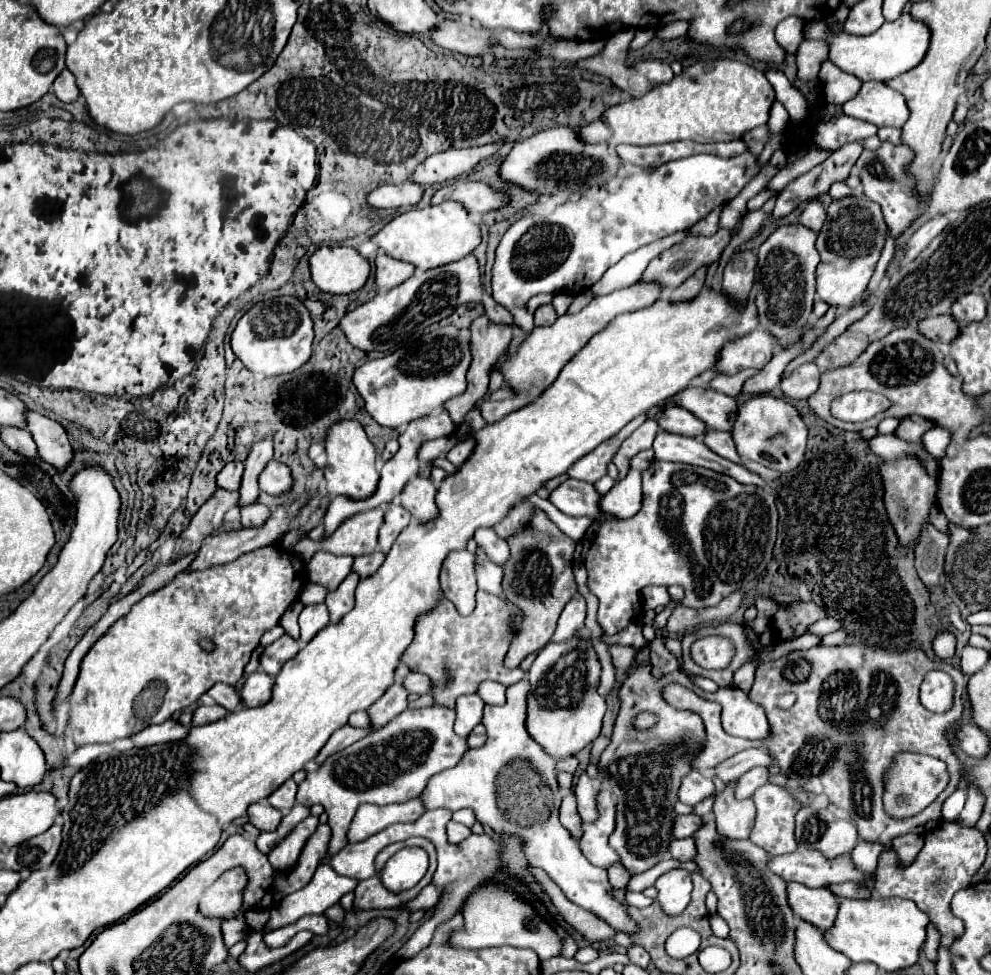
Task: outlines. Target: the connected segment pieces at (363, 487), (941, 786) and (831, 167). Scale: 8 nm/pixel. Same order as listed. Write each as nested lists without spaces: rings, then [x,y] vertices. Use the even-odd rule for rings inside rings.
[[[355,420],[337,422],[337,426],[329,430],[329,440],[325,442],[325,450],[327,450],[327,466],[325,466],[327,492],[337,496],[347,496],[351,500],[365,500],[377,492],[379,484],[377,452],[359,422]]]
[[[899,753],[893,758],[891,767],[884,775],[885,790],[883,790],[882,799],[885,812],[899,820],[911,818],[911,816],[919,814],[925,806],[929,806],[947,787],[947,782],[949,782],[949,776],[947,776],[945,764],[941,760],[923,756],[923,754]],[[903,796],[905,796],[905,802],[901,802]]]
[[[859,142],[845,144],[839,150],[835,150],[833,156],[827,158],[823,164],[815,166],[807,174],[789,182],[777,196],[777,204],[775,204],[771,218],[787,216],[801,202],[807,202],[807,200],[813,200],[813,198],[819,198],[821,194],[825,194],[833,182],[843,182],[849,176],[851,168],[857,162],[857,158],[861,156],[861,152],[863,152],[863,148]]]

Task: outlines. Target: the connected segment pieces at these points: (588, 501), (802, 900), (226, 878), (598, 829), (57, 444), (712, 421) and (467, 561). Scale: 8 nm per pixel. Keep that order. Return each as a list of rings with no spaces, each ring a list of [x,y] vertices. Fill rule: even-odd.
[[[569,478],[551,492],[549,502],[567,516],[591,516],[593,520],[599,520],[603,518],[597,508],[599,498],[593,484]]]
[[[799,882],[787,884],[789,908],[805,922],[819,930],[833,926],[837,916],[837,898],[827,888],[807,888]]]
[[[241,867],[228,870],[201,896],[201,914],[233,918],[241,910],[241,890],[245,888],[245,871]]]
[[[603,788],[599,798],[599,818],[595,822],[583,824],[583,838],[581,838],[581,852],[585,858],[601,868],[609,868],[613,862],[619,860],[617,852],[609,848],[607,838],[615,830],[615,802],[609,788]]]
[[[31,412],[27,430],[37,442],[41,458],[59,472],[67,470],[67,466],[73,462],[73,450],[71,450],[65,428],[47,416]]]
[[[685,388],[671,398],[675,406],[681,406],[705,422],[711,430],[729,430],[733,424],[733,410],[737,410],[735,398],[711,388]]]
[[[457,550],[447,556],[443,562],[443,570],[449,580],[449,590],[443,592],[447,600],[455,604],[459,614],[467,616],[473,612],[475,606],[475,592],[477,592],[477,578],[473,572],[475,556],[467,550]]]

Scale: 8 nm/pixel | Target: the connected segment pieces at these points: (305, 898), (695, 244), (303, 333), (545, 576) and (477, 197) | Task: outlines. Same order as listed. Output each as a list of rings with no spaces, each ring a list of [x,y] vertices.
[[[319,866],[305,888],[289,894],[279,908],[271,910],[265,932],[289,926],[307,914],[325,914],[327,908],[335,906],[347,892],[353,892],[355,886],[357,882],[353,878],[343,878],[333,868]]]
[[[721,228],[715,236],[685,238],[683,242],[671,246],[671,248],[665,250],[663,254],[659,254],[659,256],[647,266],[647,270],[645,270],[645,282],[657,282],[663,292],[675,290],[679,284],[685,282],[685,278],[689,278],[689,274],[693,274],[693,270],[697,270],[697,268],[701,268],[701,266],[705,266],[705,264],[713,264],[713,262],[721,256],[723,248],[729,244],[731,236],[733,236],[733,230]]]
[[[289,296],[257,302],[249,312],[245,312],[231,336],[235,356],[257,376],[277,376],[297,370],[309,360],[311,344],[313,322],[309,318],[309,310],[305,310],[297,298]]]
[[[535,510],[529,524],[521,528],[517,534],[511,534],[507,538],[511,556],[503,564],[503,596],[517,604],[517,608],[523,612],[523,626],[519,636],[511,642],[509,652],[505,654],[505,666],[507,668],[517,668],[521,660],[535,652],[541,650],[549,638],[555,632],[559,614],[563,612],[565,604],[575,596],[577,584],[573,578],[573,570],[569,562],[573,560],[573,552],[577,542],[567,538],[543,510]]]
[[[457,180],[441,190],[435,192],[431,204],[441,204],[445,200],[461,202],[469,214],[487,214],[491,210],[501,210],[511,202],[511,196],[503,190],[495,190],[487,184],[473,182],[473,180]]]

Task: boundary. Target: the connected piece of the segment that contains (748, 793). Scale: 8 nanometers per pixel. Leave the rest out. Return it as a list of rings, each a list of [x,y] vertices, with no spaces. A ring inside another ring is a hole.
[[[753,768],[749,772],[745,772],[737,784],[735,784],[735,798],[737,800],[745,800],[751,798],[753,792],[763,786],[767,782],[767,768]]]

